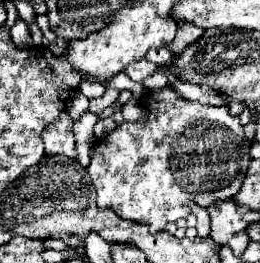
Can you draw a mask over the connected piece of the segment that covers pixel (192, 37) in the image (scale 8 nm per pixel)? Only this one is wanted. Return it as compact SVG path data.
M183 24L179 30L177 30L177 36L175 36L175 40L167 46L171 52L173 52L173 56L181 56L181 52L185 50L185 48L189 48L191 44L195 44L201 36L203 36L203 28L197 28L197 26L191 26L191 24Z

